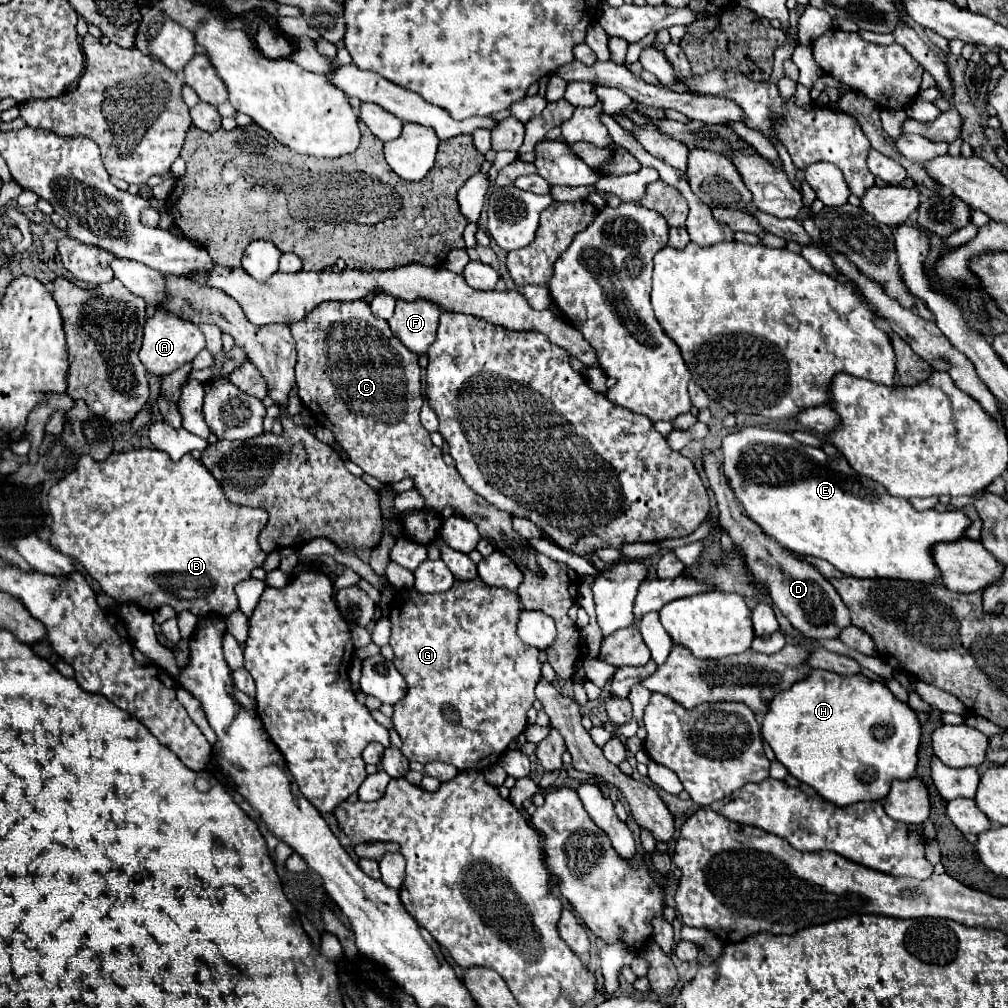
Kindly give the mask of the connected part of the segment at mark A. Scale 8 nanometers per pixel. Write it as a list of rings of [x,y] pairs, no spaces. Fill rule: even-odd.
[[[156,310],[152,316],[146,318],[140,360],[148,368],[148,372],[152,372],[156,376],[172,374],[182,364],[192,362],[202,348],[204,348],[204,336],[202,336],[200,328],[194,326],[192,322],[180,320],[178,316],[174,316],[172,312],[166,312],[166,310]]]

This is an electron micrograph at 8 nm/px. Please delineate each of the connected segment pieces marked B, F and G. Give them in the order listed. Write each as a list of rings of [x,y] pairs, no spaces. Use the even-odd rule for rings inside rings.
[[[134,448],[128,452],[120,452],[120,454],[110,454],[104,462],[96,462],[90,456],[82,456],[76,464],[76,468],[66,474],[62,480],[58,480],[48,494],[48,508],[50,508],[50,516],[52,516],[52,524],[50,524],[50,546],[56,548],[58,552],[66,554],[68,558],[72,558],[74,562],[78,562],[78,566],[82,570],[86,570],[100,586],[102,592],[106,592],[106,596],[110,596],[112,600],[116,600],[118,604],[134,604],[140,606],[146,612],[154,612],[156,608],[168,604],[172,606],[176,612],[180,610],[190,610],[196,616],[206,616],[206,614],[222,614],[228,616],[230,612],[234,612],[238,608],[238,600],[234,594],[234,586],[246,578],[250,578],[250,570],[256,566],[262,566],[266,554],[260,550],[258,546],[258,532],[266,526],[266,510],[258,510],[258,508],[246,508],[246,506],[236,506],[230,500],[226,502],[224,492],[218,484],[218,480],[202,466],[200,460],[194,460],[190,454],[182,456],[178,462],[170,460],[170,456],[162,450],[156,448]]]
[[[396,302],[394,316],[388,320],[396,338],[412,352],[426,354],[436,338],[440,308],[434,302]]]
[[[474,578],[468,582],[460,582],[456,580],[454,586],[446,592],[446,594],[420,594],[418,590],[410,588],[410,590],[398,590],[394,594],[392,600],[392,608],[390,608],[390,620],[392,620],[392,638],[390,638],[390,646],[394,650],[394,666],[396,670],[404,676],[406,684],[408,684],[408,694],[406,698],[402,698],[396,706],[394,706],[394,728],[402,738],[402,754],[408,760],[416,760],[420,764],[428,764],[432,760],[438,762],[446,762],[456,766],[460,772],[462,770],[484,770],[492,764],[492,760],[496,762],[502,752],[508,748],[508,744],[526,728],[526,712],[532,708],[534,702],[534,686],[538,684],[540,678],[540,666],[542,666],[542,652],[526,646],[518,634],[516,634],[516,624],[518,624],[518,614],[520,614],[520,598],[516,592],[512,590],[502,590],[502,588],[494,588],[494,586],[486,586],[482,580]]]

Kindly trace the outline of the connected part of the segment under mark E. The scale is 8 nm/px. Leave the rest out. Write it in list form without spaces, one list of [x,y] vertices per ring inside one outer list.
[[[740,428],[738,432],[728,434],[722,440],[722,470],[724,470],[724,474],[726,474],[728,482],[730,482],[730,488],[736,494],[738,502],[746,510],[746,516],[750,520],[754,520],[762,528],[762,532],[766,536],[774,538],[778,544],[782,544],[784,548],[788,548],[794,554],[824,558],[824,560],[832,562],[840,572],[848,574],[848,576],[854,576],[854,578],[900,578],[900,580],[910,580],[910,582],[934,582],[934,580],[940,578],[940,570],[936,568],[936,564],[934,564],[934,560],[930,556],[930,546],[936,544],[936,542],[958,540],[958,538],[962,538],[962,532],[970,526],[970,520],[960,510],[946,510],[946,512],[936,512],[936,510],[918,512],[918,510],[914,510],[906,500],[890,496],[880,484],[874,484],[870,478],[860,476],[842,456],[838,456],[836,460],[832,460],[830,456],[824,454],[824,450],[812,448],[812,446],[804,446],[804,444],[800,444],[798,440],[794,440],[786,432],[764,430],[764,428]]]

